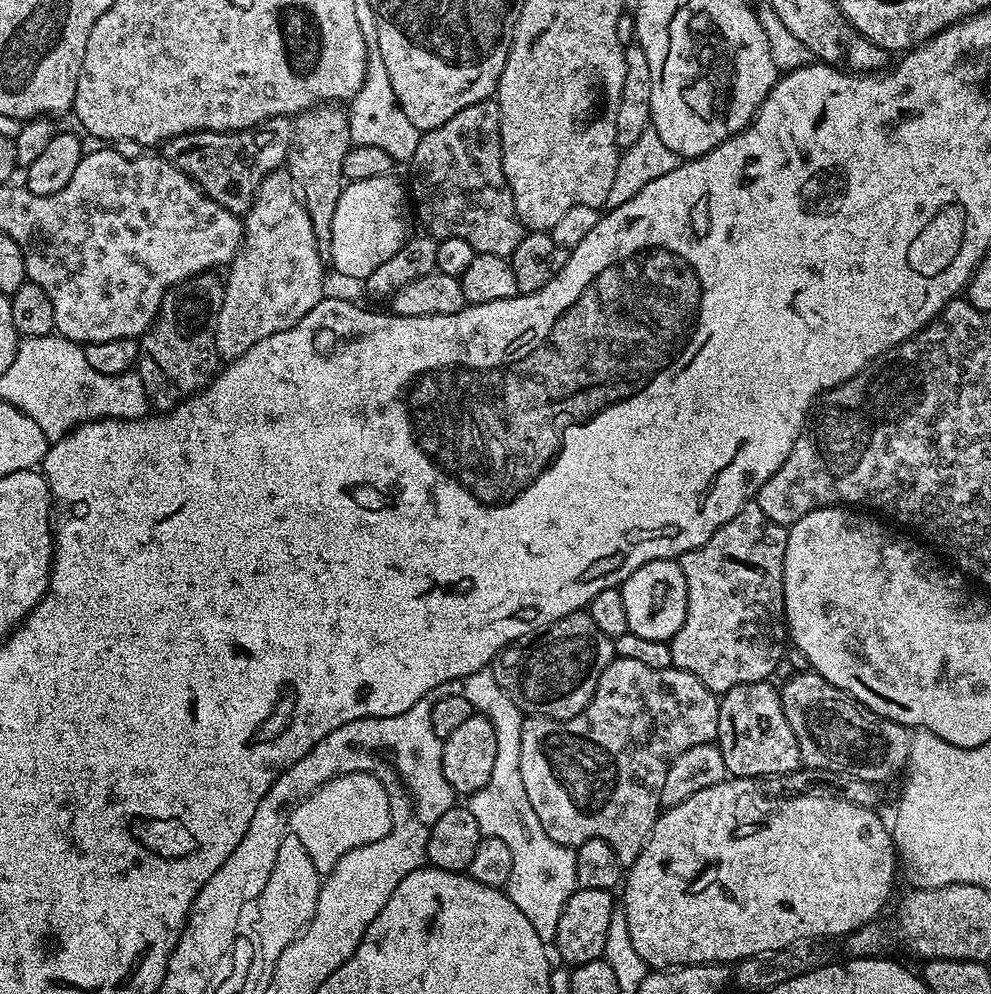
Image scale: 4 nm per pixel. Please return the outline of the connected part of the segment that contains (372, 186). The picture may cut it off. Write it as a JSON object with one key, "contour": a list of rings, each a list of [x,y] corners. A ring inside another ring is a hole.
{"contour":[[[389,174],[386,176],[379,176],[378,178],[362,178],[361,180],[353,180],[345,183],[342,194],[338,198],[338,210],[334,210],[334,230],[332,231],[332,250],[330,259],[332,264],[344,276],[349,276],[352,280],[360,280],[360,282],[367,281],[370,274],[374,274],[374,270],[378,270],[378,266],[382,266],[382,262],[386,262],[386,258],[394,258],[394,254],[398,254],[398,250],[402,250],[402,246],[410,238],[410,231],[408,232],[408,216],[410,220],[410,196],[404,188],[395,180],[395,175]]]}

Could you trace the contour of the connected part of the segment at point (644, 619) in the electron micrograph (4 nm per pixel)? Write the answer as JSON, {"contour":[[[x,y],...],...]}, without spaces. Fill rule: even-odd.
{"contour":[[[675,559],[651,560],[638,566],[638,570],[634,570],[619,589],[626,606],[628,631],[638,634],[638,638],[665,642],[678,634],[686,618],[686,578]]]}

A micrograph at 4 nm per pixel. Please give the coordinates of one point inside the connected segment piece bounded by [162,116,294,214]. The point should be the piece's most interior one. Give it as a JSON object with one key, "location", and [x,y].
{"location":[228,166]}

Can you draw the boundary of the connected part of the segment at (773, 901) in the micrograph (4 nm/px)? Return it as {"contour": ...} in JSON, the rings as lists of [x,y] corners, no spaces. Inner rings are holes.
{"contour":[[[726,778],[714,786],[706,786],[706,790],[698,790],[698,794],[690,794],[690,798],[678,802],[678,806],[664,808],[657,816],[656,825],[648,835],[647,842],[642,846],[642,854],[638,854],[622,880],[622,909],[629,926],[630,941],[633,942],[634,950],[638,950],[638,958],[642,958],[642,962],[652,970],[684,968],[688,964],[728,964],[762,954],[762,950],[790,946],[790,942],[798,942],[798,938],[844,938],[855,928],[873,923],[892,890],[892,882],[896,878],[896,858],[898,860],[898,849],[889,825],[878,813],[871,808],[854,806],[854,802],[842,802],[838,798],[788,796],[773,802],[748,778]]]}

